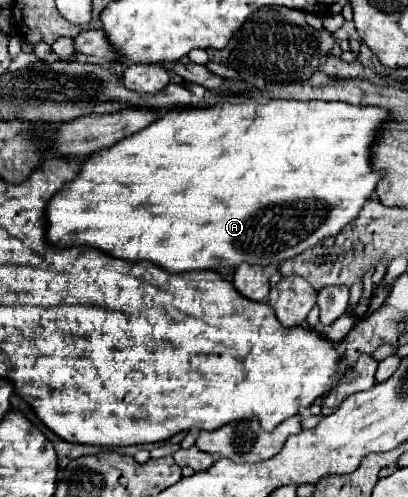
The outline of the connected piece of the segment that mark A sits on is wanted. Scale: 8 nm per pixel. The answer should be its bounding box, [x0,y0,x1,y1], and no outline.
[45,98,391,274]

